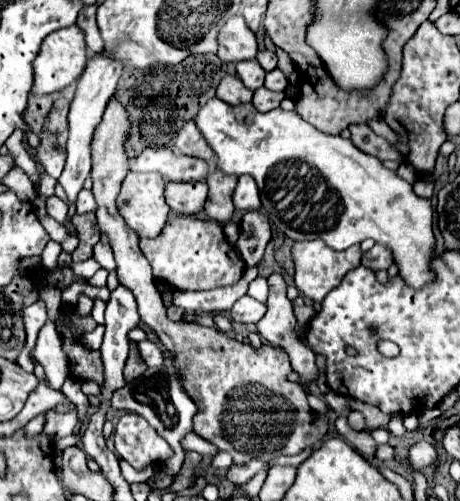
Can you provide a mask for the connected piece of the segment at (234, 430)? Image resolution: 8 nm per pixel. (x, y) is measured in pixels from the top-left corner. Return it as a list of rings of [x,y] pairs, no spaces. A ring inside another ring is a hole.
[[[112,96],[102,122],[96,126],[94,130],[94,138],[92,138],[92,180],[94,180],[94,198],[98,204],[96,210],[96,218],[98,218],[98,226],[102,232],[108,234],[110,238],[110,246],[114,250],[114,258],[116,258],[116,272],[118,272],[118,282],[124,284],[126,288],[132,290],[136,302],[138,302],[138,312],[144,324],[148,324],[162,340],[164,348],[168,352],[172,352],[176,356],[174,364],[176,368],[180,368],[180,376],[182,382],[186,386],[186,392],[192,396],[192,400],[198,404],[198,412],[194,416],[194,432],[198,436],[202,436],[204,440],[208,440],[210,444],[214,444],[218,450],[228,450],[234,458],[234,462],[250,462],[262,454],[268,454],[268,458],[276,458],[280,454],[300,454],[306,446],[316,446],[322,436],[328,432],[328,414],[318,414],[308,406],[306,400],[306,392],[298,382],[290,382],[288,374],[292,374],[292,366],[290,360],[286,356],[286,352],[282,352],[280,348],[270,346],[268,342],[262,344],[262,348],[256,352],[252,350],[250,344],[238,342],[234,338],[228,338],[224,334],[220,334],[214,328],[206,328],[200,324],[186,324],[186,322],[172,322],[166,318],[166,310],[160,298],[160,290],[154,282],[152,276],[152,268],[148,264],[148,260],[144,258],[140,246],[138,246],[138,236],[134,230],[130,230],[126,226],[126,222],[122,220],[122,216],[118,214],[118,208],[114,204],[116,196],[118,196],[118,186],[122,184],[124,176],[128,174],[128,156],[126,156],[126,142],[130,138],[130,118],[128,118],[128,110],[126,106]]]

